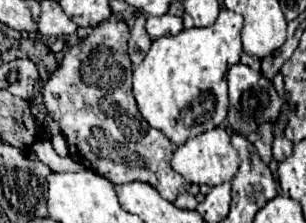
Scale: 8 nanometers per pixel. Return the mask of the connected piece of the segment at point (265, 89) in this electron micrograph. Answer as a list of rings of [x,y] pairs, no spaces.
[[[236,63],[226,73],[228,89],[230,89],[230,109],[228,109],[228,129],[236,131],[240,135],[250,135],[260,123],[276,121],[280,115],[280,99],[270,79],[266,79],[262,73]]]

